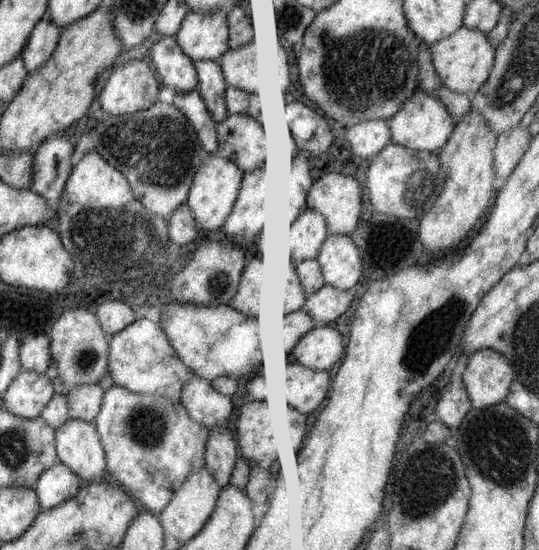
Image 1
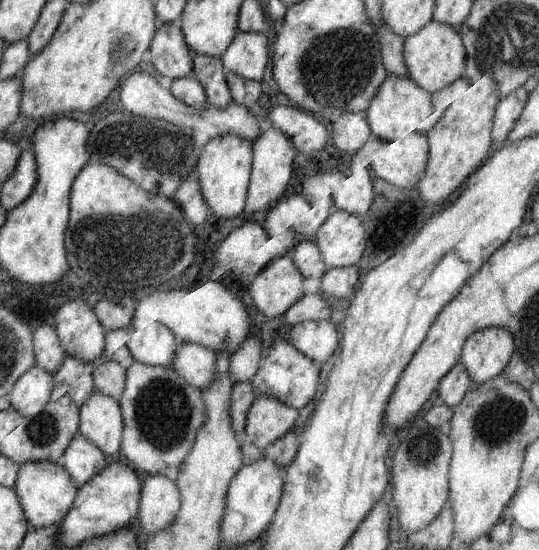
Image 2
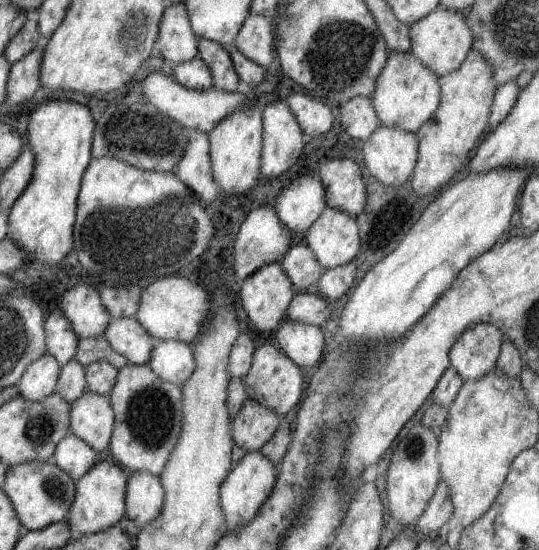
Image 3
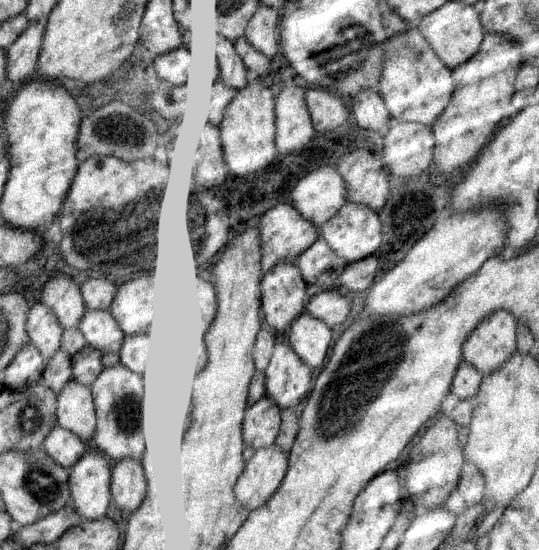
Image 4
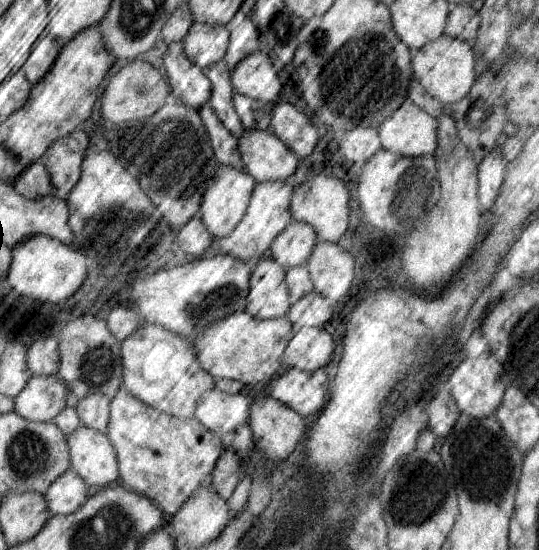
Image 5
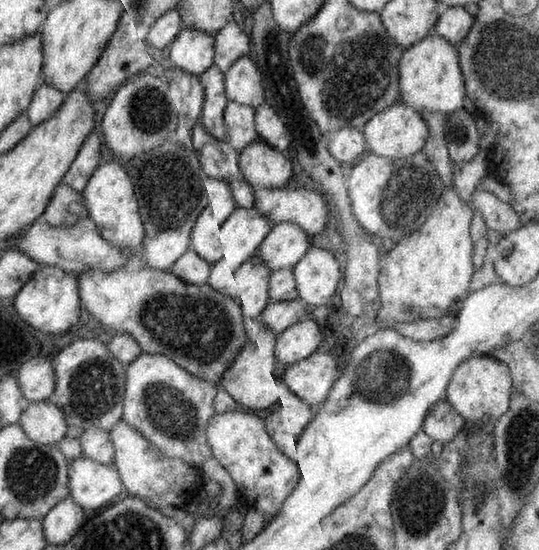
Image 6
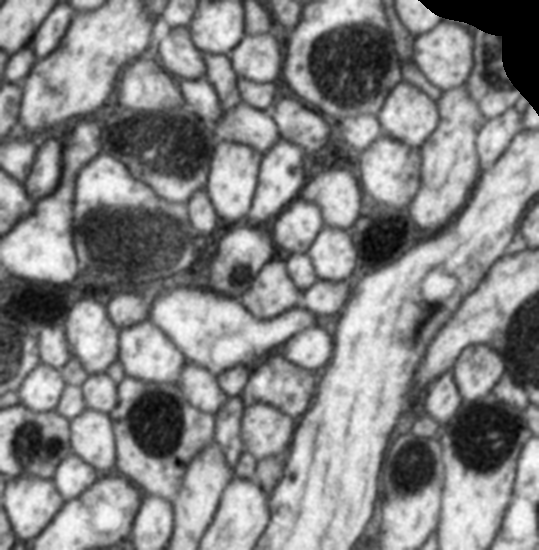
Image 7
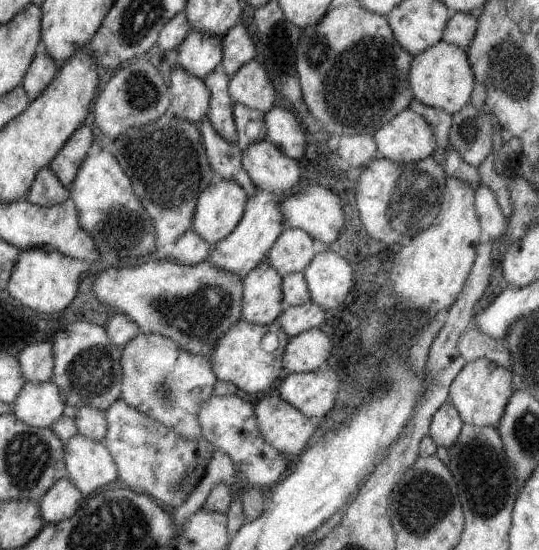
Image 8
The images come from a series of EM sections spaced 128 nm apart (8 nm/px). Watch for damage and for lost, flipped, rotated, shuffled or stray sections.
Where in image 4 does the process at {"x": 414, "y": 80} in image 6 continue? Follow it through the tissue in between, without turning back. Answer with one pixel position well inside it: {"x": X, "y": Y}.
{"x": 455, "y": 32}

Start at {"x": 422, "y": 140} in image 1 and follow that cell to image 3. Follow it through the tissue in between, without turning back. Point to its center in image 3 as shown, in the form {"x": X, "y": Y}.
{"x": 406, "y": 93}

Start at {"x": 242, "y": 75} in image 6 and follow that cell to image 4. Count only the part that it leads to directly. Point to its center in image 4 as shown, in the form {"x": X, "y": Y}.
{"x": 261, "y": 31}

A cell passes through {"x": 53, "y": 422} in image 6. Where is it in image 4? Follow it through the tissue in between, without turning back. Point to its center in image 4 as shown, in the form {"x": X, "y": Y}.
{"x": 25, "y": 370}

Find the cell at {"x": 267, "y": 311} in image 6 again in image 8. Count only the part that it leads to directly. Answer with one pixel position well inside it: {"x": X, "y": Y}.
{"x": 292, "y": 321}

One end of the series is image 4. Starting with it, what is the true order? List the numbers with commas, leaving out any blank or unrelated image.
4, 3, 2, 7, 1, 5, 8, 6

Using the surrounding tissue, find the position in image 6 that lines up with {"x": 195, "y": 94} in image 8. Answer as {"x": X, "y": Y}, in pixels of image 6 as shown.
{"x": 190, "y": 82}

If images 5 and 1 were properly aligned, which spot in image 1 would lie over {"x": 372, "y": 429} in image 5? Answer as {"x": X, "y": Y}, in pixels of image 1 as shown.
{"x": 382, "y": 429}

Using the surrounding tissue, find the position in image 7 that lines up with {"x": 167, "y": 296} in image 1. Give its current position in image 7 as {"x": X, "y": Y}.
{"x": 180, "y": 295}

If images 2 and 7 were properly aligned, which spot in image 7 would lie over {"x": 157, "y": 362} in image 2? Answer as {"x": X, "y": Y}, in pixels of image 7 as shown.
{"x": 148, "y": 369}

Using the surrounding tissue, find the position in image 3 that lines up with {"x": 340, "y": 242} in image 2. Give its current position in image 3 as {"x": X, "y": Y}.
{"x": 331, "y": 249}

